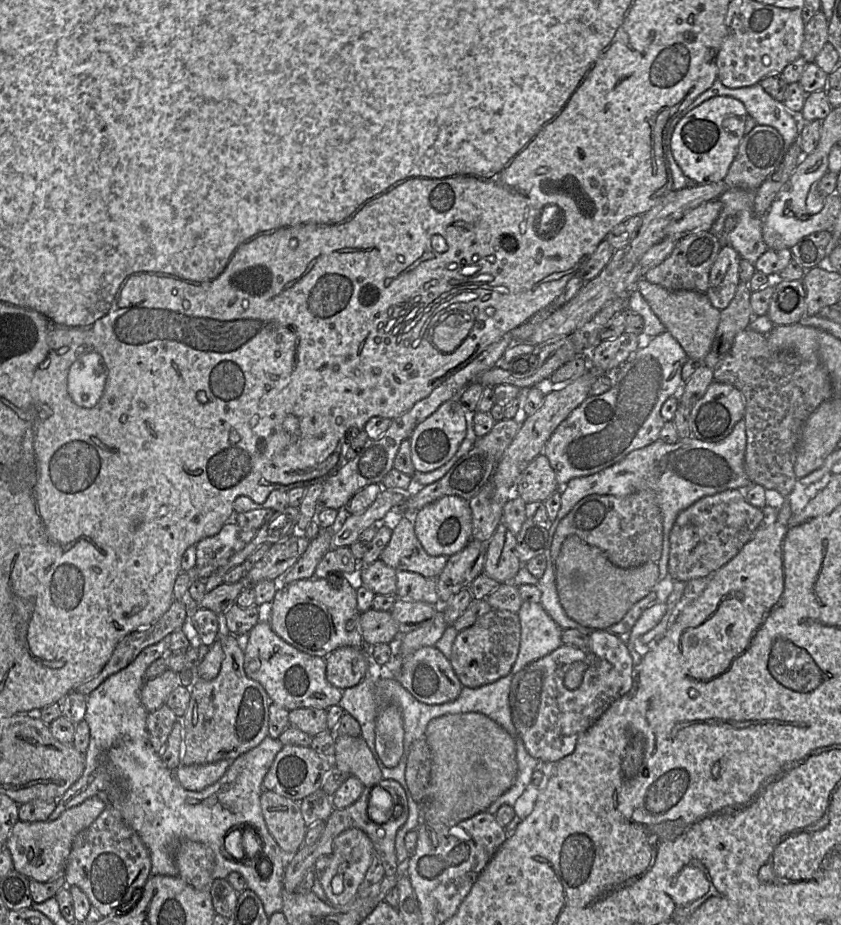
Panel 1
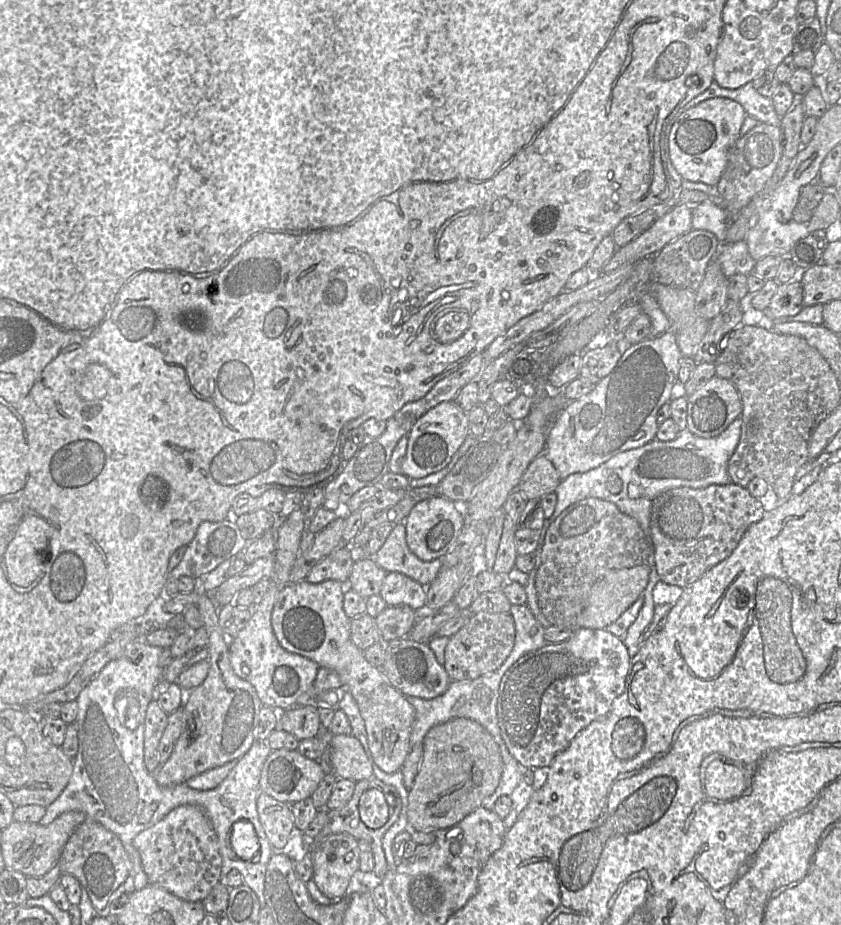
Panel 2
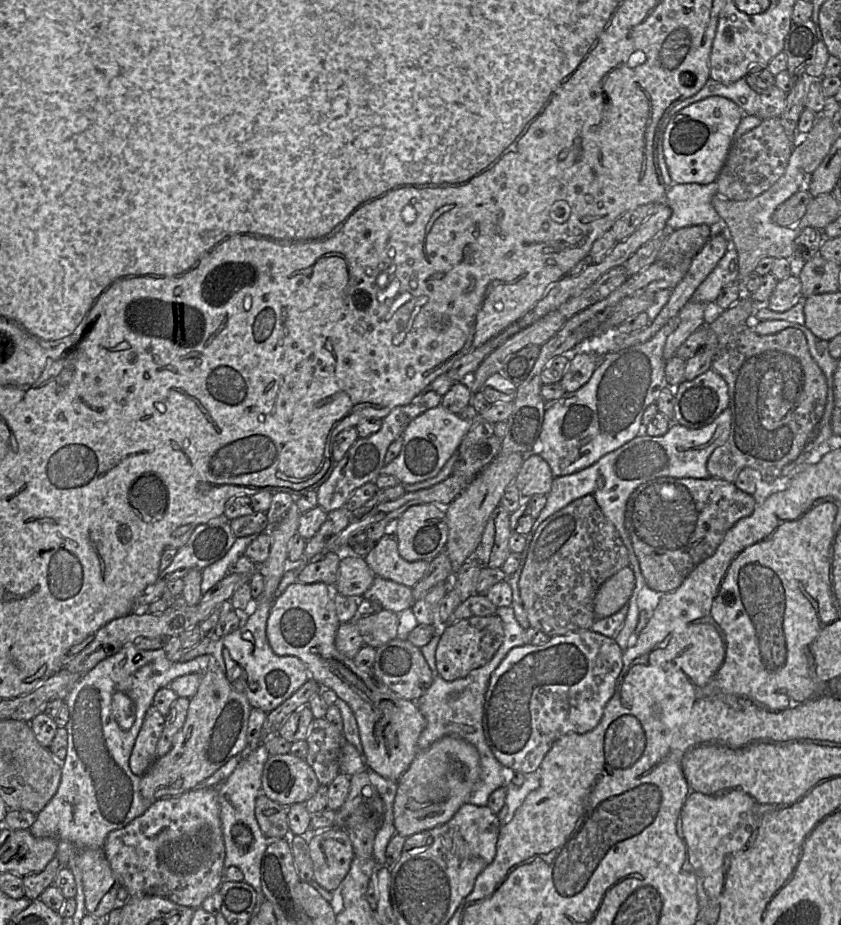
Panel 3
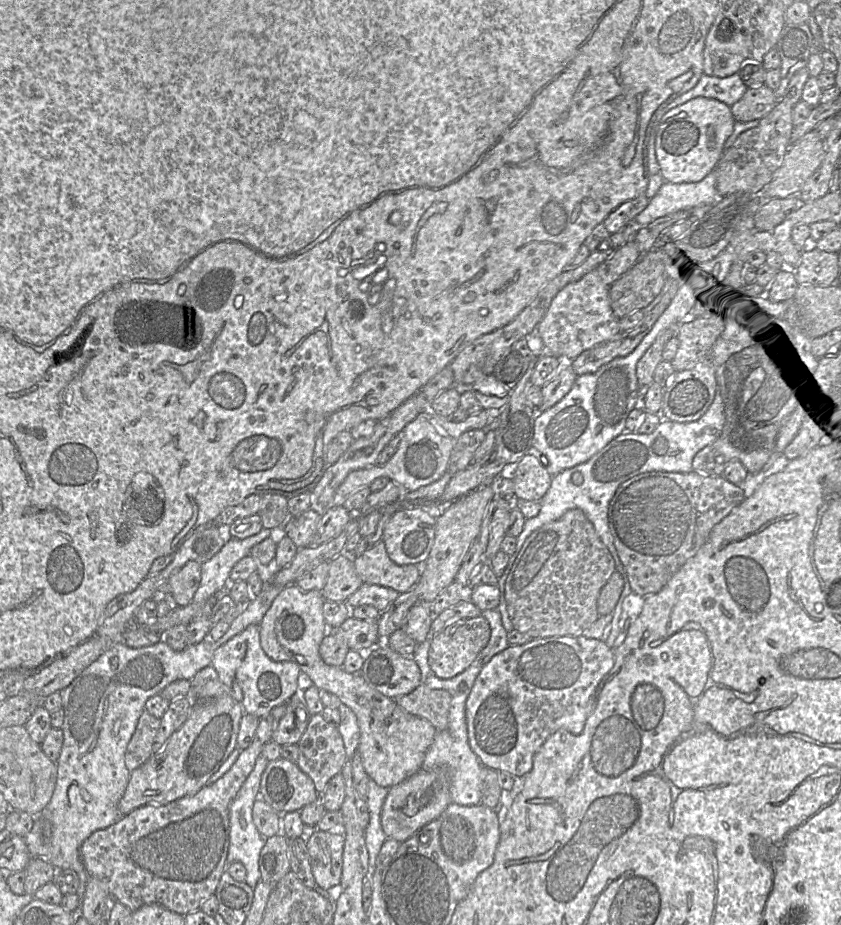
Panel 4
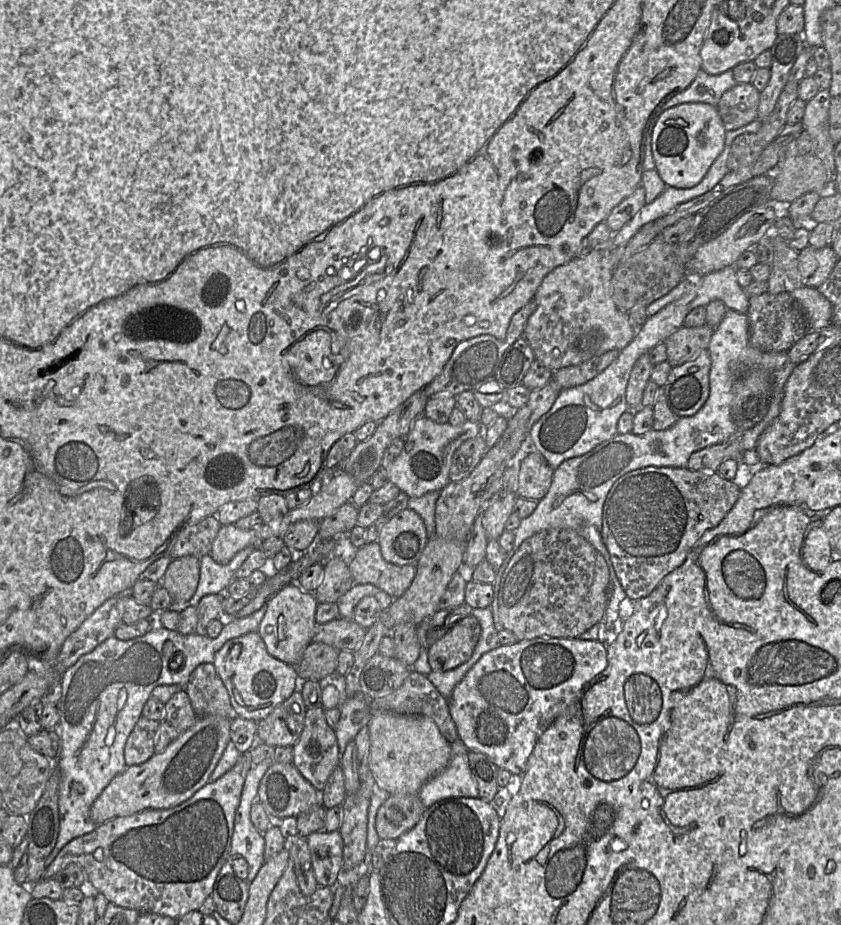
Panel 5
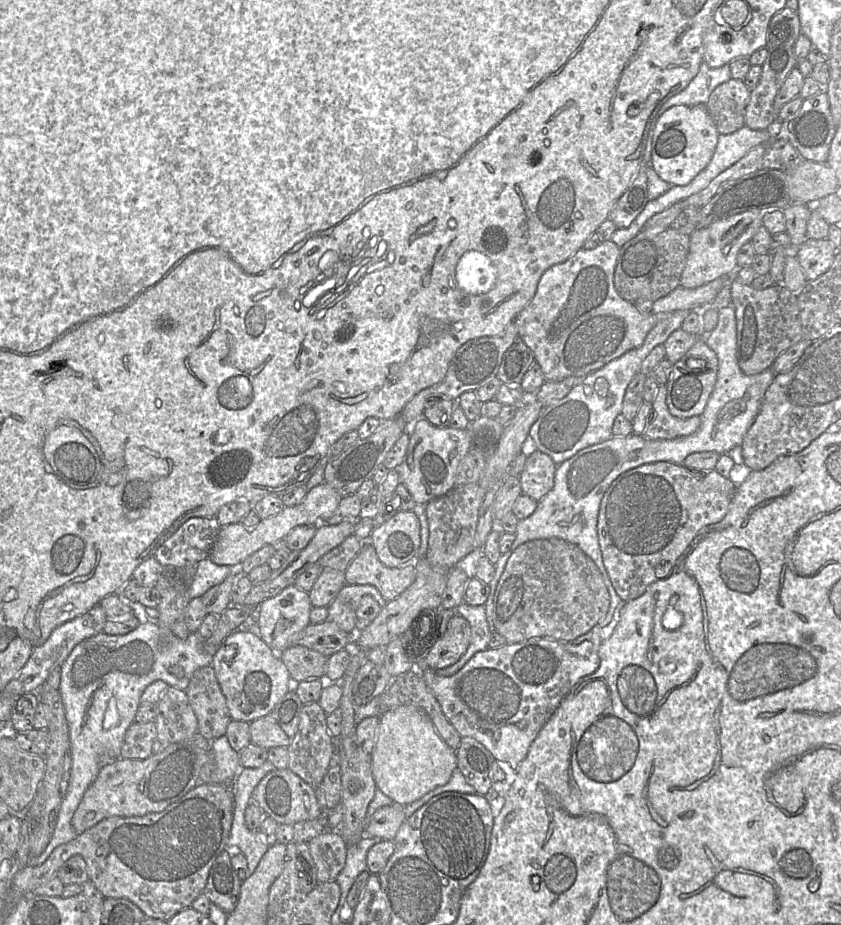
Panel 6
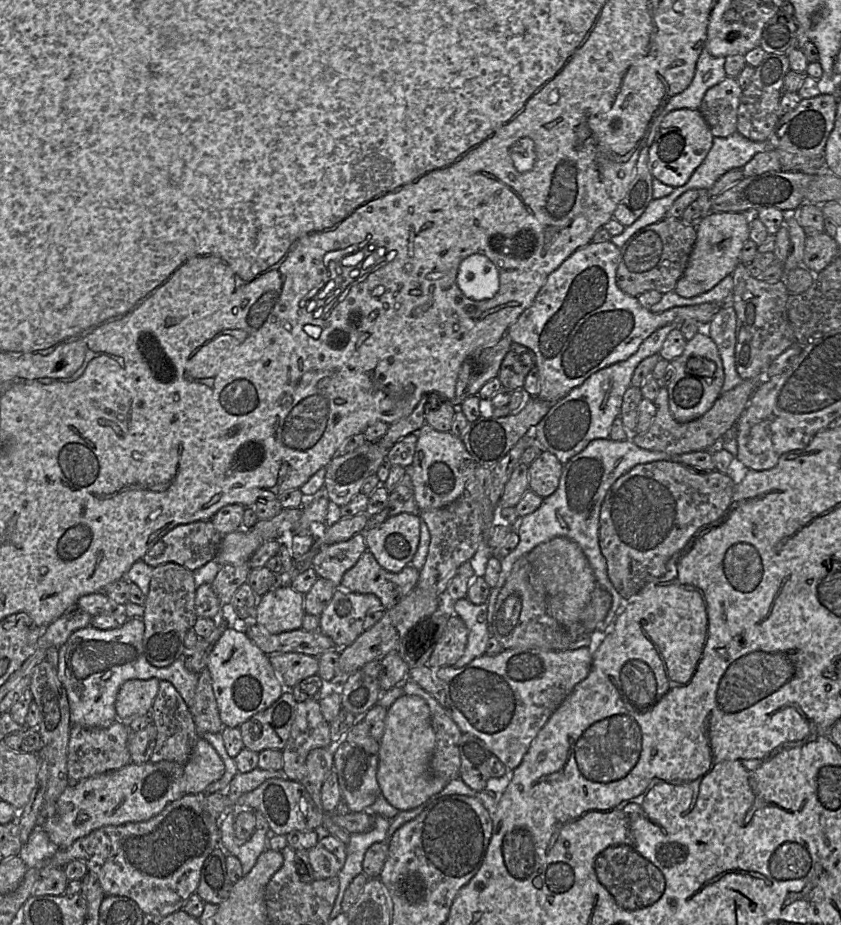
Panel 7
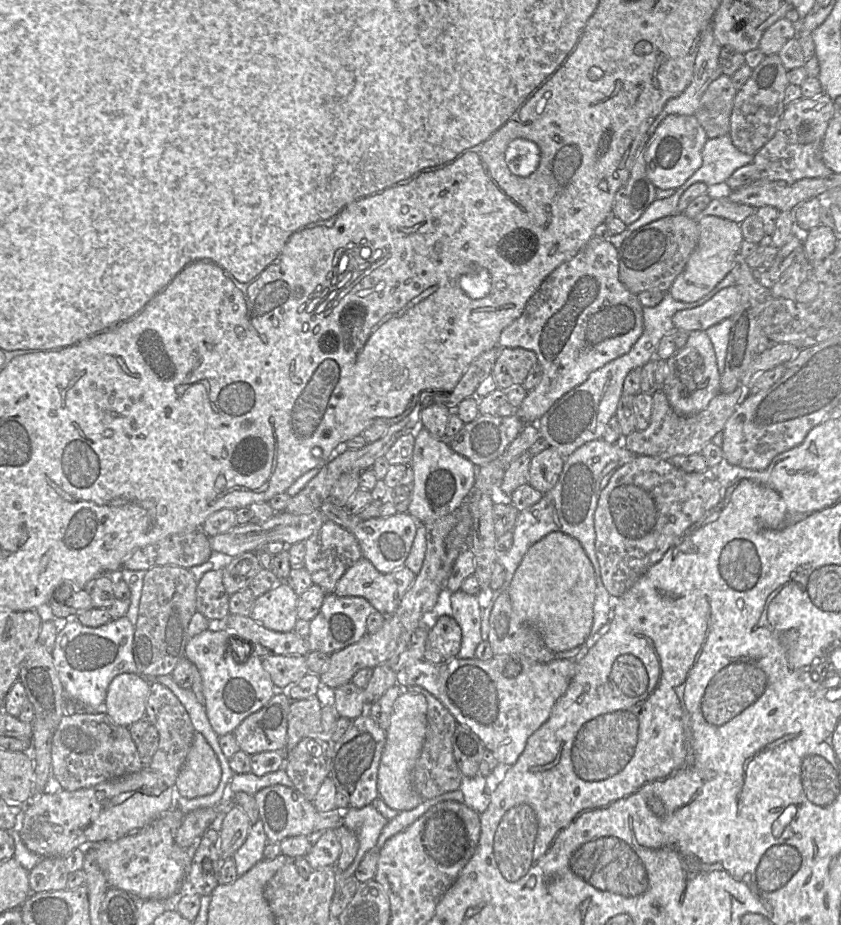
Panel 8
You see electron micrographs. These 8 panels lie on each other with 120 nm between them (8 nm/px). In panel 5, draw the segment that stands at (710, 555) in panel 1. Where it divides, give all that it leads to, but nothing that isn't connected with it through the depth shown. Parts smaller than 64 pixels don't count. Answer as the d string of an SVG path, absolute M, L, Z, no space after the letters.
M648 466L621 476L612 485L603 505L602 537L626 596L638 600L649 595L666 575L683 564L702 535L717 526L732 509L740 492L734 481L725 479L718 472L688 467Z

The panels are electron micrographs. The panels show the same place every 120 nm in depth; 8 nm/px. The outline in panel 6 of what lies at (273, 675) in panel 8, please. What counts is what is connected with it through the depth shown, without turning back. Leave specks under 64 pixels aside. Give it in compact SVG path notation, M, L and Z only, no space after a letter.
M292 645L279 653L279 657L290 677L296 681L302 682L325 675L328 657L317 651L300 645Z

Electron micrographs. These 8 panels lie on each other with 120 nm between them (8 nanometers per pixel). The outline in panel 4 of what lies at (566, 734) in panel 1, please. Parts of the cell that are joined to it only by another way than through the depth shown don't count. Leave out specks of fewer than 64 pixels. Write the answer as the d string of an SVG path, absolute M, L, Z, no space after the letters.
M583 635L537 638L523 645L508 646L505 650L493 656L491 660L481 669L467 698L465 712L468 740L471 749L478 756L483 766L495 770L503 770L516 776L525 776L533 767L533 759L535 754L550 735L560 729L567 730L576 735L583 731L585 722L592 707L592 696L596 690L596 687L609 673L613 665L613 650L608 647L604 641L595 638L587 638Z

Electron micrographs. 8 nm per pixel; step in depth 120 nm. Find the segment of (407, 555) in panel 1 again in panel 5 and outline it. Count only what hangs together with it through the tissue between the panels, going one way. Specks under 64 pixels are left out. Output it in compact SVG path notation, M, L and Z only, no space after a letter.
M377 541L365 543L354 550L348 566L355 584L372 584L393 599L410 587L416 575L416 565L396 565L386 561Z

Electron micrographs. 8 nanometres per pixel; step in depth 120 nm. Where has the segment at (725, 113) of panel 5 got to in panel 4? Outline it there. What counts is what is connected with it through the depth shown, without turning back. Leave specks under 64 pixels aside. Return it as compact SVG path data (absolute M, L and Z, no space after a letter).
M763 84L758 87L748 87L743 97L731 106L731 112L738 122L760 121L776 104L775 91Z

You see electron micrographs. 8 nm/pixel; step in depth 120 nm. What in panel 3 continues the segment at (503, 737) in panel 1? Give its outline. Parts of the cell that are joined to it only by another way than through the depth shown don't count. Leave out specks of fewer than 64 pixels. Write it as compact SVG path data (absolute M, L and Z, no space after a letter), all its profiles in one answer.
M444 736L426 749L419 750L408 769L397 780L393 804L396 834L405 838L448 822L469 798L480 779L480 756L476 747L456 736Z

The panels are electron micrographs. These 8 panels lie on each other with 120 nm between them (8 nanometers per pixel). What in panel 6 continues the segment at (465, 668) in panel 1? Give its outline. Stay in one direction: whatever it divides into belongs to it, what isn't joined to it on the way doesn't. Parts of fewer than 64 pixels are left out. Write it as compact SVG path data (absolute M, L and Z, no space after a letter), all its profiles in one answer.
M455 614L443 636L429 651L426 657L428 667L437 670L456 663L466 652L471 637L469 622L463 616Z

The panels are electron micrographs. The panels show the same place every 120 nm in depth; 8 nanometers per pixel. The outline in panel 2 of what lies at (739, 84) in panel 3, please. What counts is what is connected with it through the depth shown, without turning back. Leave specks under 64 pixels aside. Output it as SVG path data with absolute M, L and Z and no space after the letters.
M713 81L710 86L701 94L693 98L685 105L683 109L691 108L709 98L722 97L730 98L742 105L746 114L757 119L759 123L766 123L780 127L781 118L775 111L772 100L762 96L752 85L751 82L746 83L737 89L727 89L716 86Z

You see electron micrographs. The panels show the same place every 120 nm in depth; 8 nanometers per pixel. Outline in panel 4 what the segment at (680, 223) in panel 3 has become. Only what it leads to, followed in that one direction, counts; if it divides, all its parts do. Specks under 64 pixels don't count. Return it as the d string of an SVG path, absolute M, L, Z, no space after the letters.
M716 168L703 180L694 183L665 182L648 206L636 216L634 222L641 228L656 219L681 210L692 211L692 218L702 217L722 197L716 189Z

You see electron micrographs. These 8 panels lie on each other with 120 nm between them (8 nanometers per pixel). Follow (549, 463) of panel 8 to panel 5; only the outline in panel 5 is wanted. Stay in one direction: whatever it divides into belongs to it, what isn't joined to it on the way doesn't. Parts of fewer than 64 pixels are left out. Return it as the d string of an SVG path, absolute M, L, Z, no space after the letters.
M532 452L520 462L517 495L530 500L541 500L552 483L554 469L538 452Z

